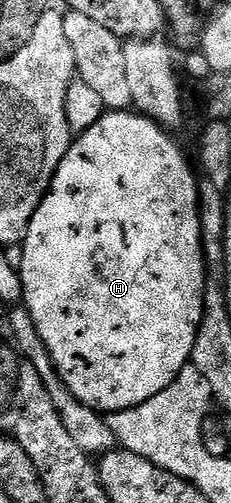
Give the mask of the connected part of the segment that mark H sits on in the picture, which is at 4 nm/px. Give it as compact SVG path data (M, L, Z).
M136 110L106 111L99 122L80 133L67 150L49 192L31 218L29 232L19 248L23 307L31 314L35 330L39 330L39 338L43 338L43 346L47 346L53 365L57 367L59 378L67 390L71 390L79 402L102 414L134 408L147 402L147 398L155 398L155 394L167 390L167 386L171 386L186 364L190 363L200 320L203 318L206 269L200 232L199 176L197 178L193 173L184 150L169 136L172 135L161 125Z

